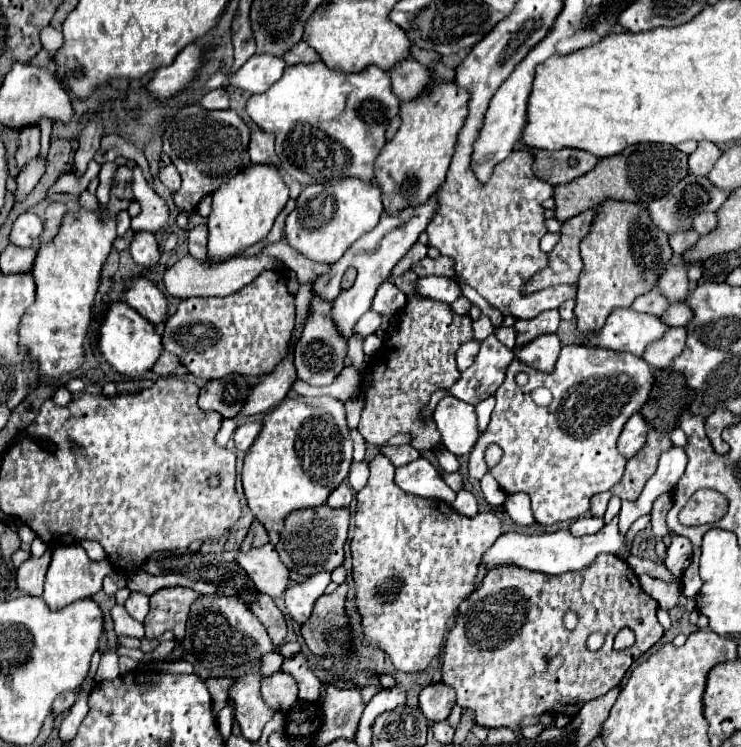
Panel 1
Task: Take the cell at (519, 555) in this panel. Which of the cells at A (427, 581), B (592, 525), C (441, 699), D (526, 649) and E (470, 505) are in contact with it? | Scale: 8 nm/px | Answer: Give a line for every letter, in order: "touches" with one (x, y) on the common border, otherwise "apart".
A: touches (488, 548)
B: touches (586, 534)
C: apart
D: touches (584, 567)
E: apart

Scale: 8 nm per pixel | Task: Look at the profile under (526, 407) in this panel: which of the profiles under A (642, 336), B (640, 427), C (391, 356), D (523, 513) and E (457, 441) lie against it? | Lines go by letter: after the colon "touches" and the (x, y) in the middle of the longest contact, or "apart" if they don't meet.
A: touches (611, 349)
B: touches (620, 434)
C: apart
D: touches (529, 502)
E: touches (474, 445)

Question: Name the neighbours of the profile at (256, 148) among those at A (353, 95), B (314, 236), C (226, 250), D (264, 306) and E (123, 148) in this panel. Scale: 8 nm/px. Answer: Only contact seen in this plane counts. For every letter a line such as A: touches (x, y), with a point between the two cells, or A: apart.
A: touches (274, 144)
B: apart
C: touches (265, 163)
D: apart
E: apart

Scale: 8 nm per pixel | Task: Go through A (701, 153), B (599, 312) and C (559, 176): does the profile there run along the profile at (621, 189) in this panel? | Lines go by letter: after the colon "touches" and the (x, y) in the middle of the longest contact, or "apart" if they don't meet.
A: touches (688, 164)
B: touches (619, 199)
C: touches (578, 176)

